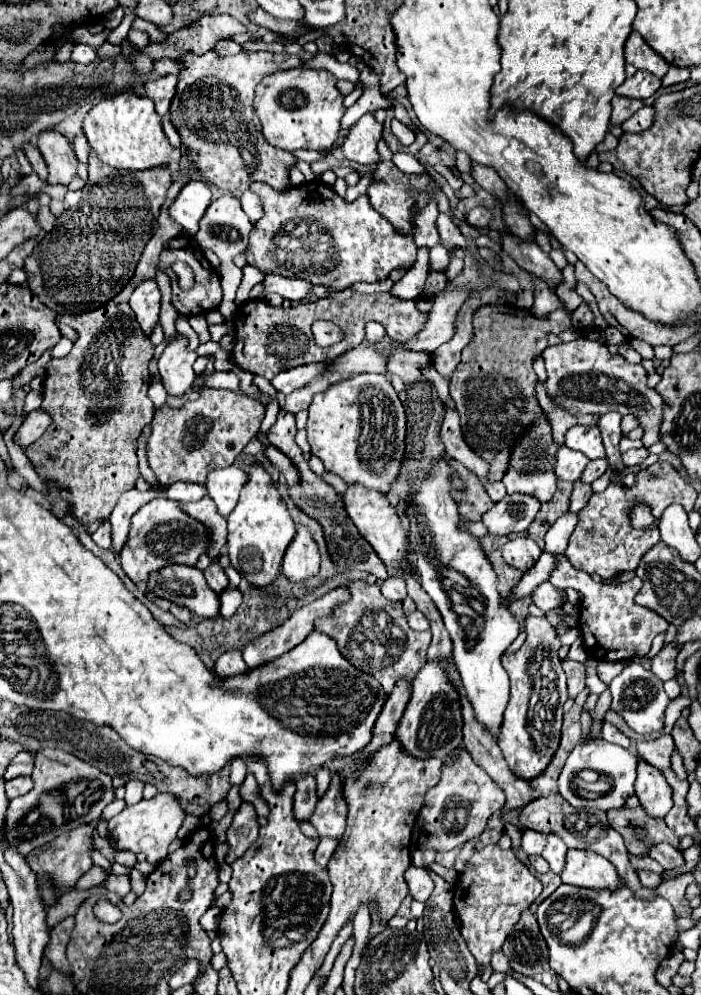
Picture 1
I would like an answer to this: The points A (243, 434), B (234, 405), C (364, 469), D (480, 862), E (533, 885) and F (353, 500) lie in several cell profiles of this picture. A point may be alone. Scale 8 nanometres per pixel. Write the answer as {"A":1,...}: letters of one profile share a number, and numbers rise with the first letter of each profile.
{"A":1,"B":1,"C":2,"D":3,"E":3,"F":4}

